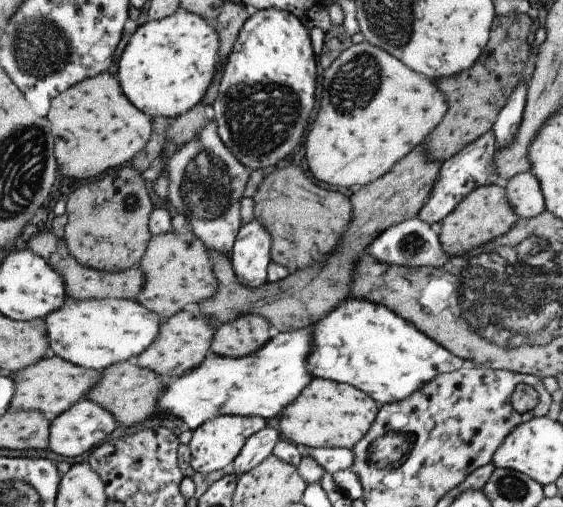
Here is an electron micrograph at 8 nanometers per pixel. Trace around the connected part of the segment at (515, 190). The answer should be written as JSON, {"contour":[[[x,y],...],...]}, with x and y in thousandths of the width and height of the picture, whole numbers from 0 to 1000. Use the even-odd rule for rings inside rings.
{"contour":[[[941,337],[917,341],[890,365],[902,404],[920,430],[940,432],[968,416],[963,373]]]}

